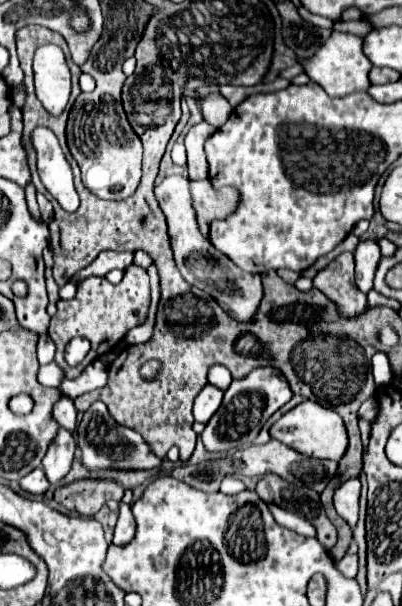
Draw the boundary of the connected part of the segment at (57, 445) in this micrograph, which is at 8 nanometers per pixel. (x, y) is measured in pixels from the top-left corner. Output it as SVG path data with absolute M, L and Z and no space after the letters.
M59 430L43 458L43 472L51 484L57 484L71 468L75 440L69 430Z

